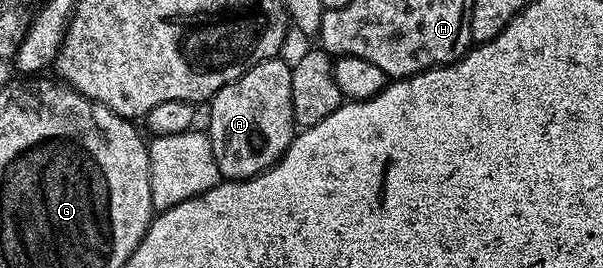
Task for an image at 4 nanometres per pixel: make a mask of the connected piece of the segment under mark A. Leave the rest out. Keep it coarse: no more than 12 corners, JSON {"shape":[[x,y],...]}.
{"shape":[[262,59],[209,100],[223,180],[273,167],[296,134],[291,64]]}

